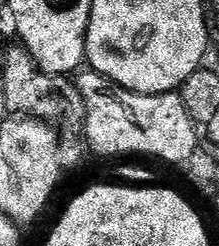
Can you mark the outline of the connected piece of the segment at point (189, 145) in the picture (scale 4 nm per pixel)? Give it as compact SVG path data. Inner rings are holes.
M93 71L77 74L76 88L84 101L84 140L91 150L106 157L139 153L179 167L184 159L199 152L198 136L192 119L177 92L160 95L133 93Z

